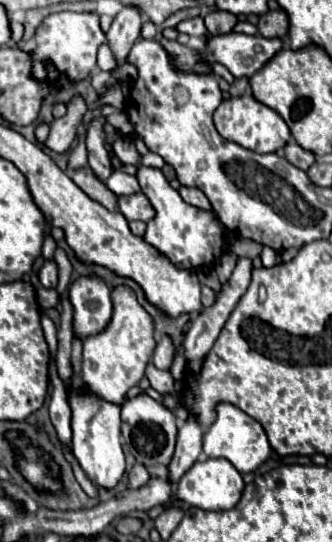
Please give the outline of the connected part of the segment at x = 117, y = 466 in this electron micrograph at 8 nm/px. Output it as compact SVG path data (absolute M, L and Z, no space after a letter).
M74 390L68 396L68 402L72 408L72 432L74 432L72 452L76 460L80 462L84 474L94 486L112 490L126 470L126 460L120 444L120 426L122 426L120 406L102 402L94 394L80 394L78 390Z

